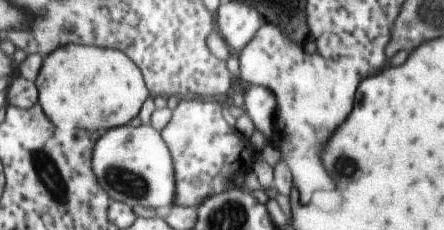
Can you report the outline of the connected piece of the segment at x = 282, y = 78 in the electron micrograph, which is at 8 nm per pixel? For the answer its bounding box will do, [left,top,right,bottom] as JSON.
[238,24,363,200]

